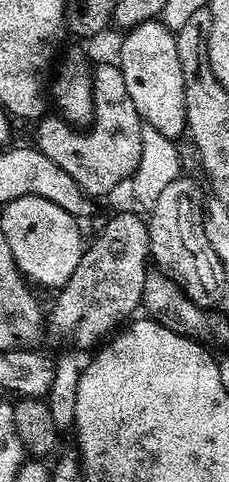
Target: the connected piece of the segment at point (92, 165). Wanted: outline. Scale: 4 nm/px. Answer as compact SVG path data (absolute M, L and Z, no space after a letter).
M116 62L105 63L92 74L94 113L87 129L80 131L61 117L42 117L35 123L35 146L51 157L63 173L71 173L87 194L100 197L115 190L124 179L126 182L139 165L143 120L135 109L135 101L131 101L127 93L127 81L123 81L123 73Z

